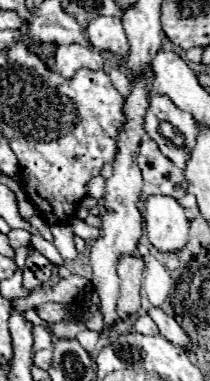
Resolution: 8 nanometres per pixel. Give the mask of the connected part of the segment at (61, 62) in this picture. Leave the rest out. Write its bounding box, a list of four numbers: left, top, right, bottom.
[56,44,104,78]

